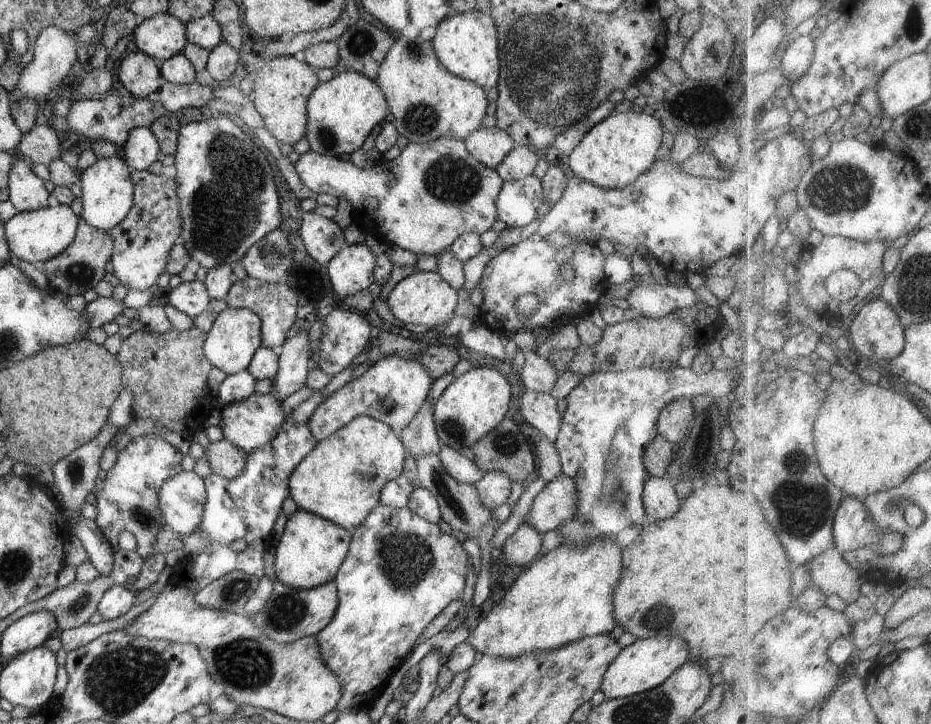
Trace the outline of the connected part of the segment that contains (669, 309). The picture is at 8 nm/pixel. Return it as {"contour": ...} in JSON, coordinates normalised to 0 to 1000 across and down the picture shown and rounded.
{"contour":[[[701,385],[687,390],[671,414],[685,435],[700,442],[709,442],[730,425],[743,425],[750,417],[748,403],[737,394],[711,394]]]}

